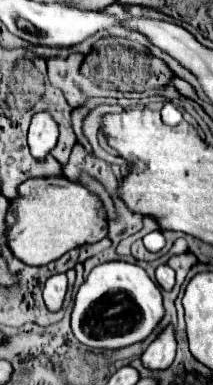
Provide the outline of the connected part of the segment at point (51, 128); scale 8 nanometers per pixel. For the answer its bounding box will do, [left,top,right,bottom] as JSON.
[28,113,58,161]

